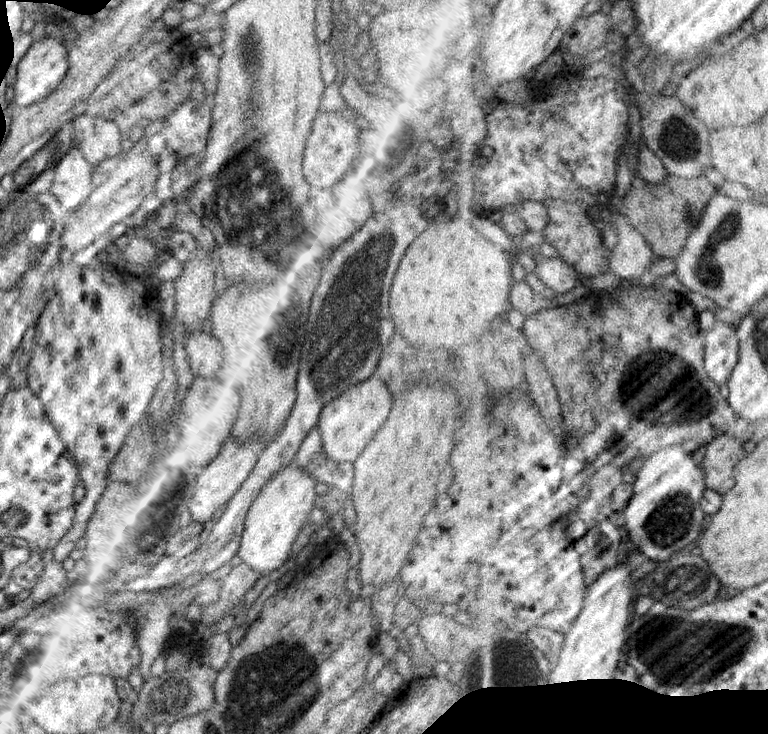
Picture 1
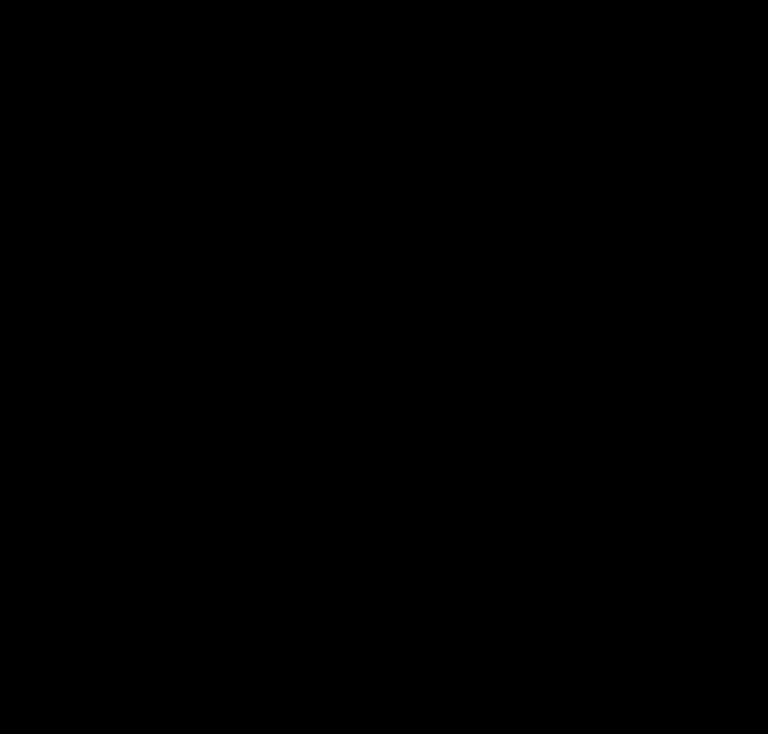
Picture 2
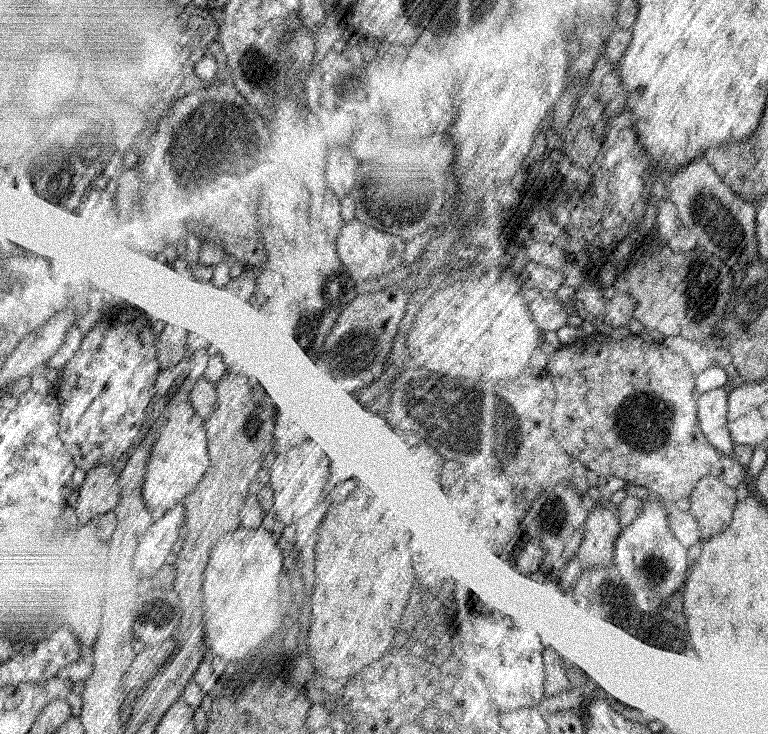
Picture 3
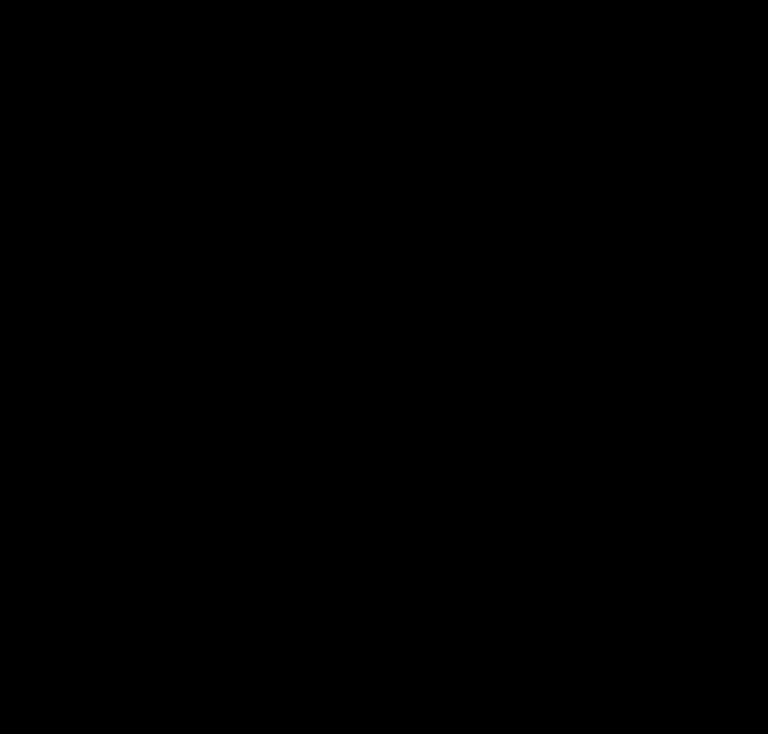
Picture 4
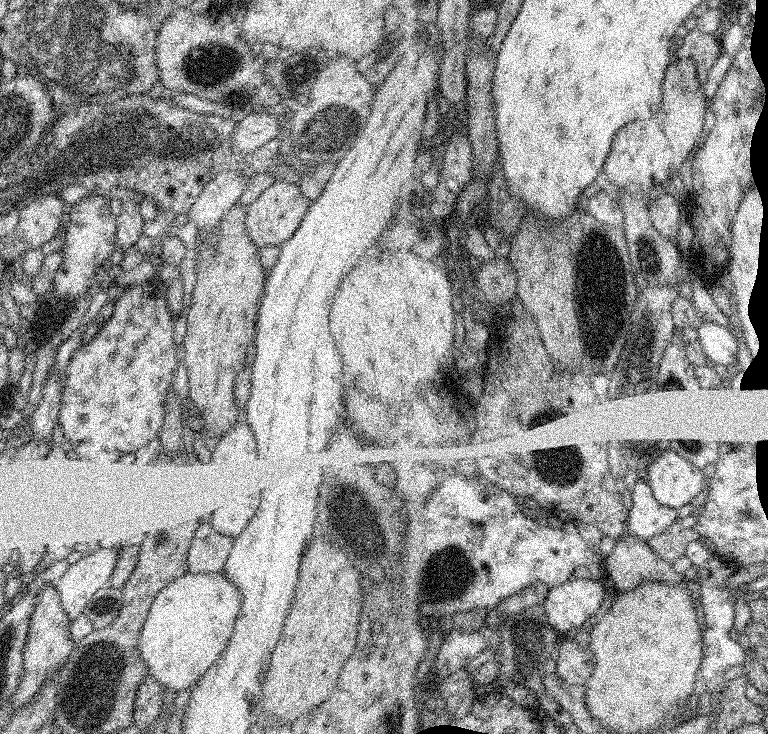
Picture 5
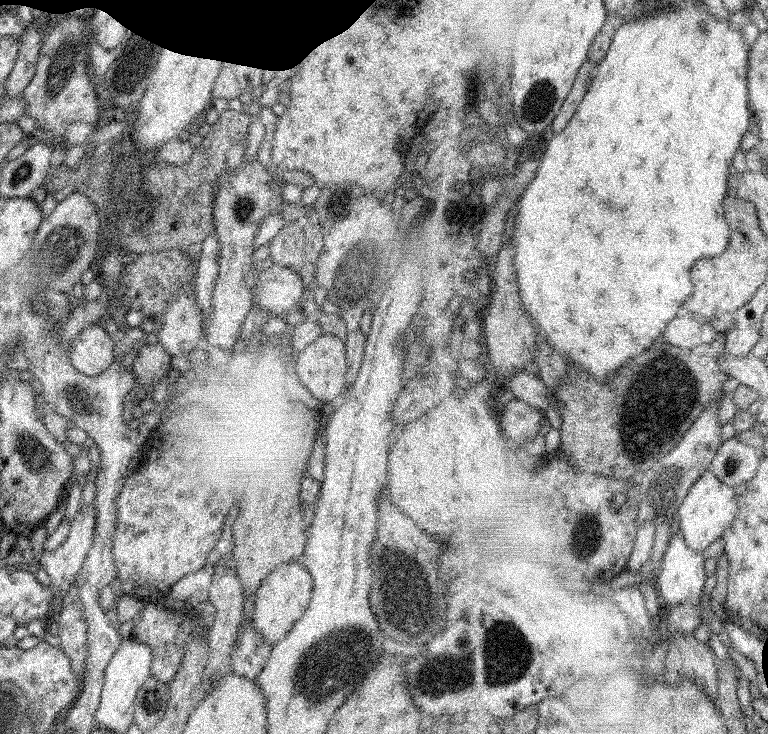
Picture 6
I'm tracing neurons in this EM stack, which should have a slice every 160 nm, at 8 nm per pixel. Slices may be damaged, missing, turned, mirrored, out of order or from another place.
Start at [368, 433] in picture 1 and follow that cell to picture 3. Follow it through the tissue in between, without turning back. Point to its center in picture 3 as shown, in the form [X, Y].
[298, 477]

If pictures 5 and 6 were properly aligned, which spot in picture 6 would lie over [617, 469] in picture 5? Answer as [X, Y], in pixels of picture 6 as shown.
[654, 508]

